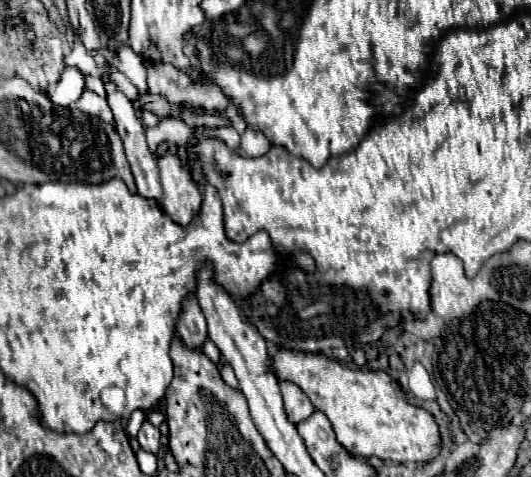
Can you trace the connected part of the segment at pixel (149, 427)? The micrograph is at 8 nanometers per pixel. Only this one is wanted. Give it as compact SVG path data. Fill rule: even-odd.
M145 422L145 424L141 426L141 430L139 430L137 440L139 440L139 444L141 444L143 450L147 450L147 452L151 452L151 454L157 454L157 452L159 452L159 446L161 446L161 444L159 444L159 430L157 430L153 424Z

